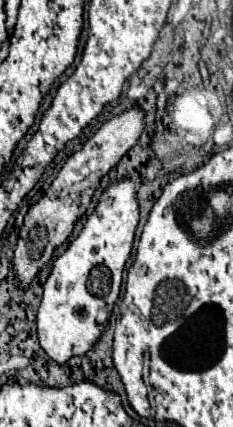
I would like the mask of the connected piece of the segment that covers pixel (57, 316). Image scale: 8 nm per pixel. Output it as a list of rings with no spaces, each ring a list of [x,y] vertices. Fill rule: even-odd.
[[[121,180],[103,192],[81,234],[55,260],[43,284],[43,298],[37,310],[37,334],[45,354],[59,366],[67,364],[73,356],[83,356],[99,342],[103,328],[95,322],[97,310],[105,306],[111,310],[119,298],[121,276],[131,256],[139,222],[139,206],[133,188],[135,184],[131,180]]]

